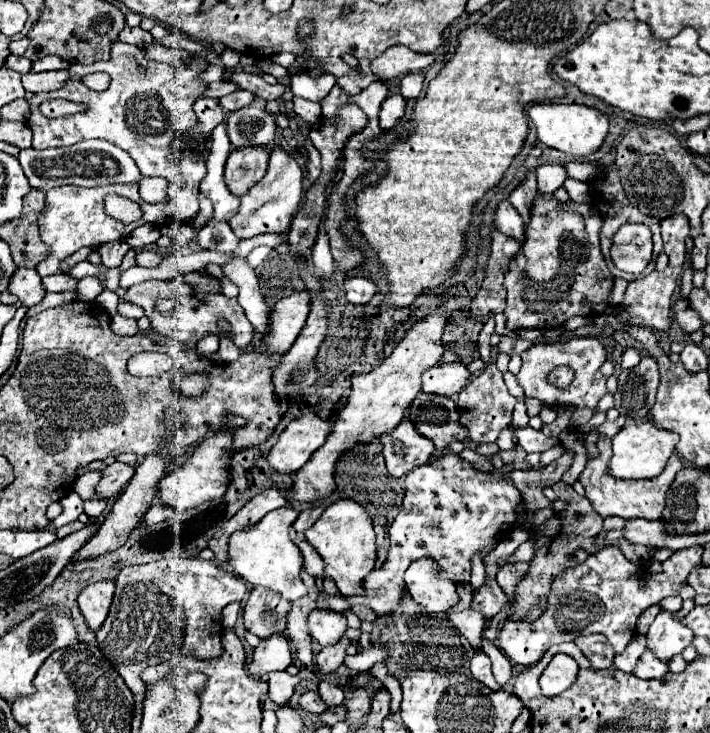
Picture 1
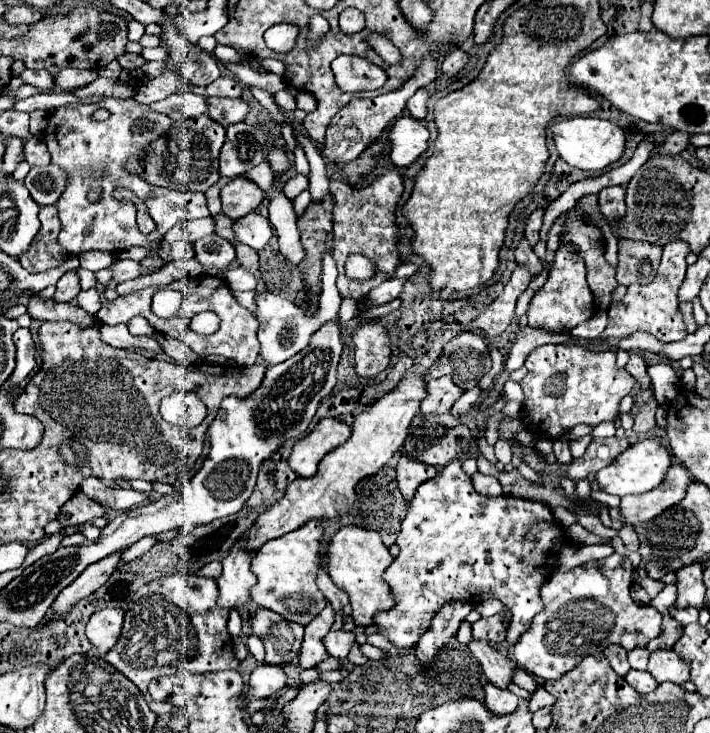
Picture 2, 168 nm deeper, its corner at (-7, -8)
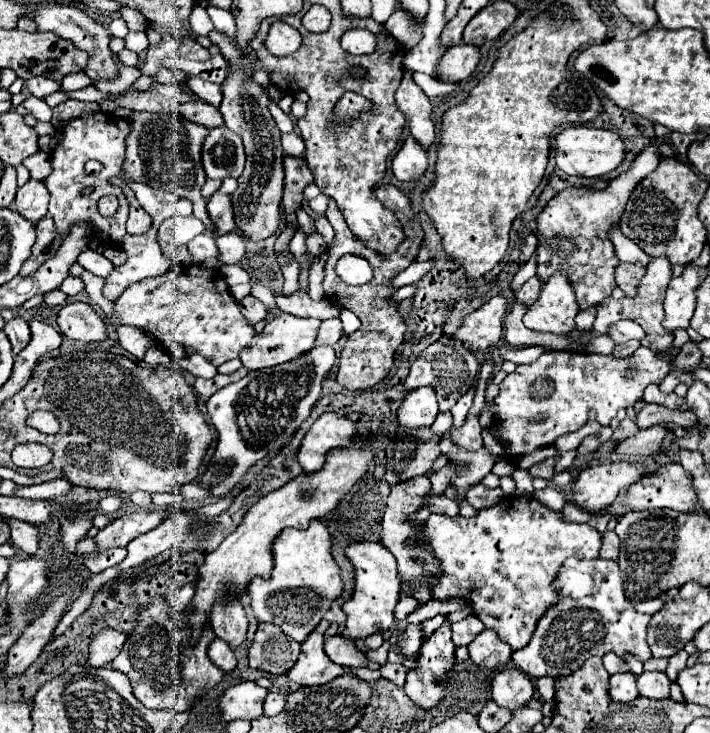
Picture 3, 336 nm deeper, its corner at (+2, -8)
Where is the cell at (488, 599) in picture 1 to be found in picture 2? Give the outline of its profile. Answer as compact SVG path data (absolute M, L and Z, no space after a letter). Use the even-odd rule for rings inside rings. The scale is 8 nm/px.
M503 614L491 616L491 618L481 618L479 622L473 624L473 638L485 640L489 644L501 644L507 636L507 630L503 626Z

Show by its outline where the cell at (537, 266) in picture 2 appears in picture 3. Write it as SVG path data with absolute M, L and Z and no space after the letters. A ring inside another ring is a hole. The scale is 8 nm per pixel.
M530 278L520 290L514 292L514 298L516 298L516 300L522 300L522 302L526 302L526 304L530 306L530 304L538 298L540 288L542 288L542 282L540 282L538 278Z

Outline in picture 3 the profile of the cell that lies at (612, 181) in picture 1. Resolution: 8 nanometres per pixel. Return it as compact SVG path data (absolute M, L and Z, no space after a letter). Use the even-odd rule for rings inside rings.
M620 262L616 266L616 286L624 290L626 296L634 296L636 294L636 286L640 282L640 278L644 276L646 272L646 266L642 262Z

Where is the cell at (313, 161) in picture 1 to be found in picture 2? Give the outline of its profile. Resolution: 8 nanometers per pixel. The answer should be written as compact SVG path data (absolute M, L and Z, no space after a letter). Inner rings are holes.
M305 190L305 192L301 192L301 194L295 198L295 202L293 202L293 208L295 208L297 216L303 216L309 204L311 204L311 194L309 194L309 190Z

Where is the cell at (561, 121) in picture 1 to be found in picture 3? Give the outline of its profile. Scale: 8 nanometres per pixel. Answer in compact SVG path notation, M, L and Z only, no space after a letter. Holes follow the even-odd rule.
M568 126L556 136L556 166L574 176L600 178L614 170L624 160L624 144L622 138L610 130L588 128L588 126Z

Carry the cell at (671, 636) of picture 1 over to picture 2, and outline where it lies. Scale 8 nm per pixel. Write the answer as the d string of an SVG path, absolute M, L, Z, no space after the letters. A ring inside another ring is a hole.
M655 650L647 664L649 674L661 682L685 684L689 680L689 666L673 650Z

